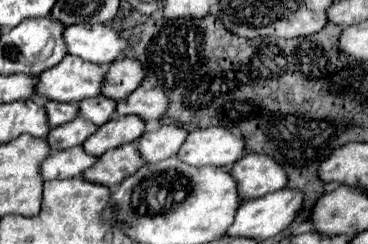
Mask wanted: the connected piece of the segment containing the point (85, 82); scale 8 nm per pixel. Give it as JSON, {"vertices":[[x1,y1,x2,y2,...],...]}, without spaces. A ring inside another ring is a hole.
{"vertices":[[64,56,60,64,38,74,36,96,76,104,84,98,100,94,102,78,104,78,102,66,88,64,78,56]]}

